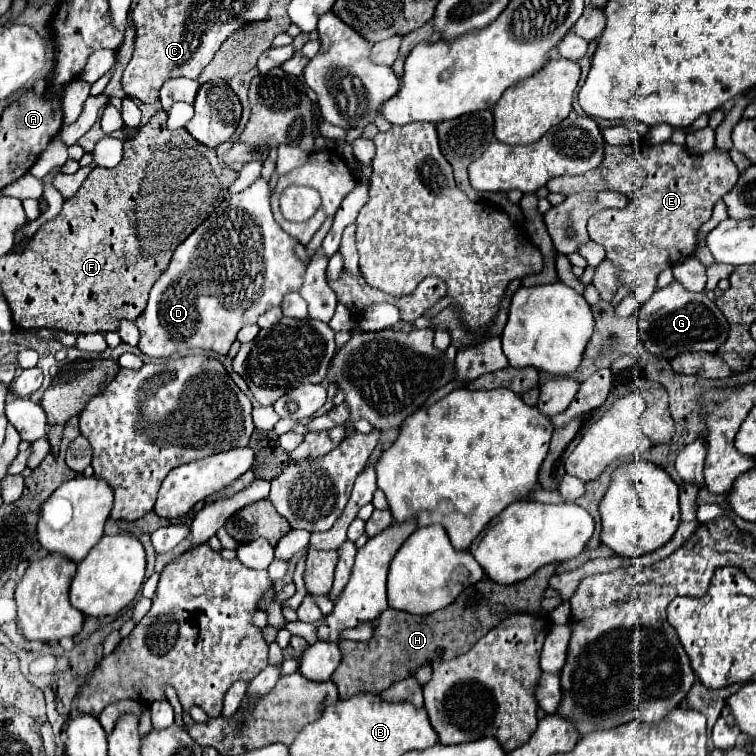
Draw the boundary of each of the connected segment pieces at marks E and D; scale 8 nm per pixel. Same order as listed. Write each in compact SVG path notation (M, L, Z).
M645 141L633 145L605 145L605 157L601 165L585 175L577 177L553 177L547 181L547 189L561 195L573 195L581 191L617 191L629 197L625 209L605 209L595 213L589 219L589 239L605 247L605 259L613 261L619 269L619 281L635 295L639 307L649 301L655 291L657 275L673 267L677 261L689 257L695 251L697 233L703 223L711 219L713 205L721 199L729 189L737 183L739 171L731 161L727 151L707 151L707 153L691 153L685 145L677 145L673 141L665 141L661 145L647 145Z
M263 177L237 195L229 195L193 233L175 249L165 273L155 281L149 293L147 309L137 317L135 325L141 333L139 349L147 357L171 357L183 349L209 349L227 355L241 327L257 323L267 309L281 305L283 297L299 291L303 285L305 265L295 255L297 241L289 237L271 217L269 181Z

